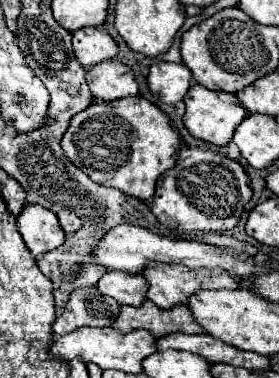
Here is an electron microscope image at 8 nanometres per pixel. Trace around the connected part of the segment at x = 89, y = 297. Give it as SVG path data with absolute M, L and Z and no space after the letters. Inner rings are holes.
M94 286L74 290L62 316L54 322L54 334L64 336L82 326L112 326L120 306L114 298L100 294Z

